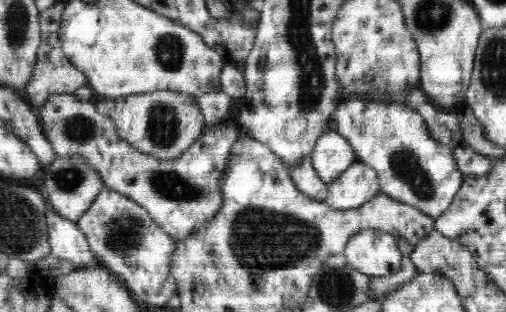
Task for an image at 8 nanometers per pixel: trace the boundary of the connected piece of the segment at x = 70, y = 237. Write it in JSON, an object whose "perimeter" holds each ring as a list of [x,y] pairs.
{"perimeter":[[[48,203],[46,205],[50,255],[69,261],[75,267],[88,267],[97,261],[79,225],[71,219],[63,218]]]}

